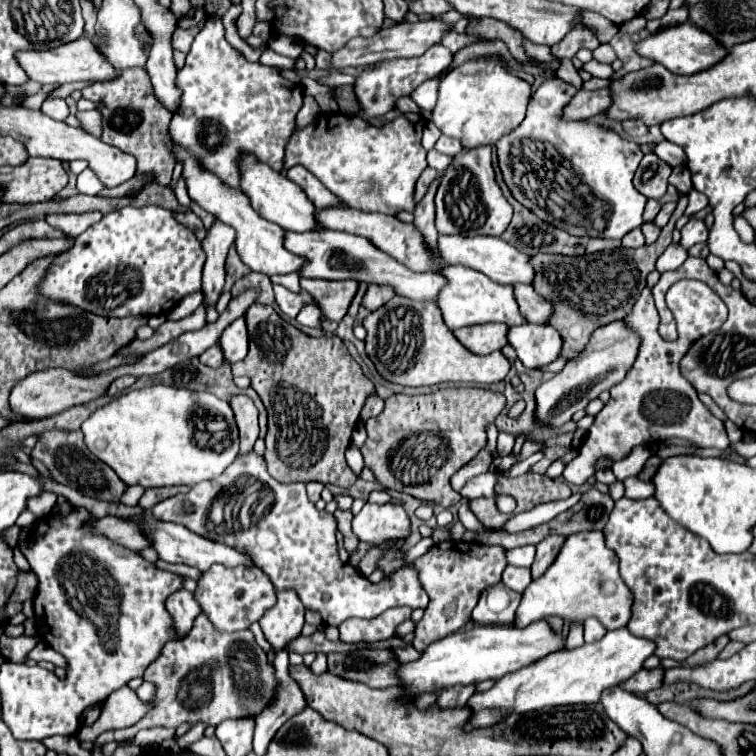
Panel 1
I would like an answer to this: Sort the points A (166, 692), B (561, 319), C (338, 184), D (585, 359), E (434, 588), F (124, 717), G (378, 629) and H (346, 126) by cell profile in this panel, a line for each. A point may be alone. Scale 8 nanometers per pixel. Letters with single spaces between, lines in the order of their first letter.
A
B
C H
D
E
F
G

